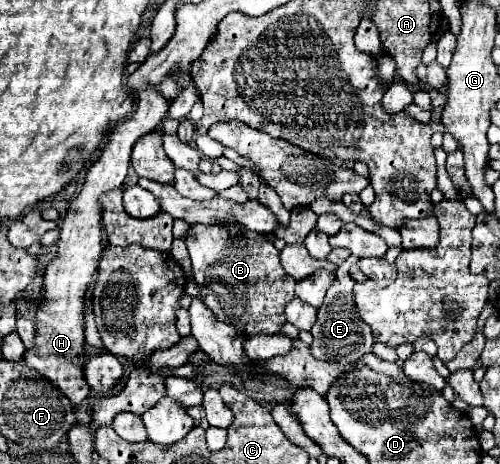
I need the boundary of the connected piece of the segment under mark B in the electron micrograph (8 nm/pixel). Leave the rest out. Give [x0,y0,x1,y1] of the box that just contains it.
[186,224,296,336]

